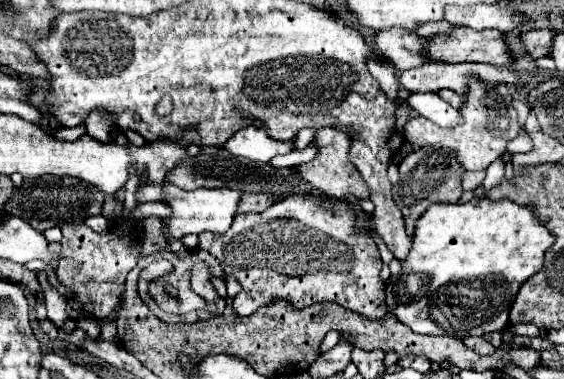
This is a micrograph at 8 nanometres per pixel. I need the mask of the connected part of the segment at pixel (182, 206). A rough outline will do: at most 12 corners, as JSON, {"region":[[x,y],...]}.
{"region":[[162,187],[166,241],[224,233],[242,193]]}

